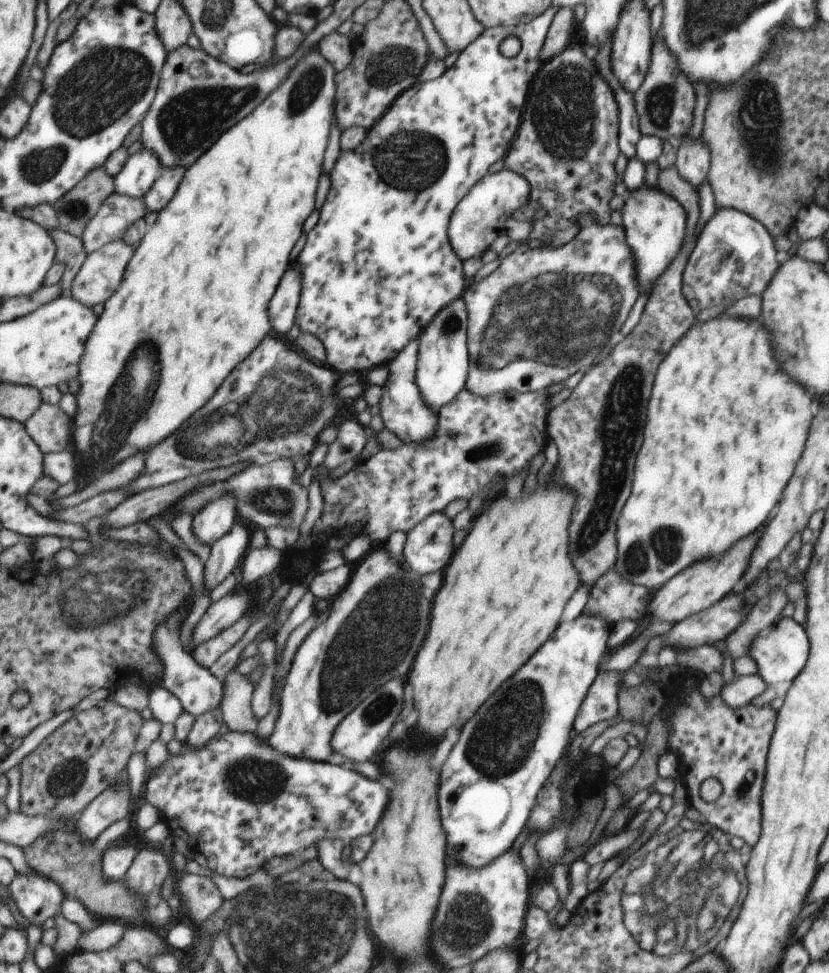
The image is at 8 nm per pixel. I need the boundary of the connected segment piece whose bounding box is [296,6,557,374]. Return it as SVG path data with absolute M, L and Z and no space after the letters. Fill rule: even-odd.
M556 6L547 7L539 16L536 16L529 23L523 23L517 27L488 28L483 30L469 46L463 48L454 63L445 68L443 73L430 81L414 84L409 91L404 92L395 102L394 106L383 115L381 120L375 125L375 128L369 132L367 140L363 142L363 146L359 146L357 150L341 151L339 160L333 167L331 172L331 180L333 180L333 188L329 191L327 200L322 206L320 218L315 227L309 232L307 238L307 246L305 250L299 254L299 262L302 266L303 288L302 299L298 308L296 324L301 332L309 333L317 337L322 344L327 346L325 363L329 362L333 368L337 368L339 372L353 372L359 374L365 370L371 370L378 366L388 365L397 355L415 338L421 334L423 326L430 322L443 307L455 299L461 298L465 293L468 280L465 278L465 271L462 268L462 260L459 260L453 250L451 250L450 242L447 242L447 224L449 224L449 216L453 212L457 202L461 200L469 192L469 189L478 180L481 180L489 166L497 160L504 158L515 132L519 124L519 112L529 88L529 82L533 80L537 74L542 60L539 58L549 23L557 10ZM507 36L515 36L520 41L520 50L512 58L504 58L497 50L498 44ZM381 154L387 158L383 162L387 162L387 166L379 164L377 166L377 158L381 160Z

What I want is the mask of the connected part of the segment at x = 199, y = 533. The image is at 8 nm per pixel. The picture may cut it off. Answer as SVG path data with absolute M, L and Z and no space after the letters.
M230 495L221 497L205 505L193 518L191 532L203 544L211 548L214 542L220 541L234 526L237 517L236 500Z

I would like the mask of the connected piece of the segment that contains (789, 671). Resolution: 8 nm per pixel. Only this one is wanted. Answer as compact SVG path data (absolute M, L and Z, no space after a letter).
M779 618L767 629L754 636L752 643L749 643L746 654L755 662L756 674L767 687L789 688L787 685L793 682L795 676L805 666L807 638L805 638L803 628L797 622L793 622L791 618Z

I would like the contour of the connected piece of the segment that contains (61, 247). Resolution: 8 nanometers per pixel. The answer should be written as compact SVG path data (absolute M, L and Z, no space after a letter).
M60 228L47 229L56 244L56 262L61 263L66 269L62 278L62 287L69 294L73 281L88 257L82 237L76 237L63 232Z

